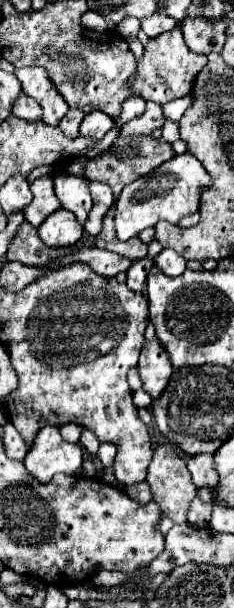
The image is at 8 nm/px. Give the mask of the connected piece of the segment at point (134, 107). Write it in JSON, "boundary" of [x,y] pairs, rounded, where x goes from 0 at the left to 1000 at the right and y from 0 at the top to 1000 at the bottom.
{"boundary":[[[547,161],[526,168],[526,181],[517,181],[517,188],[487,196],[487,202],[521,207],[568,194],[585,194],[611,181],[620,181],[620,168],[611,168],[603,161]]]}

